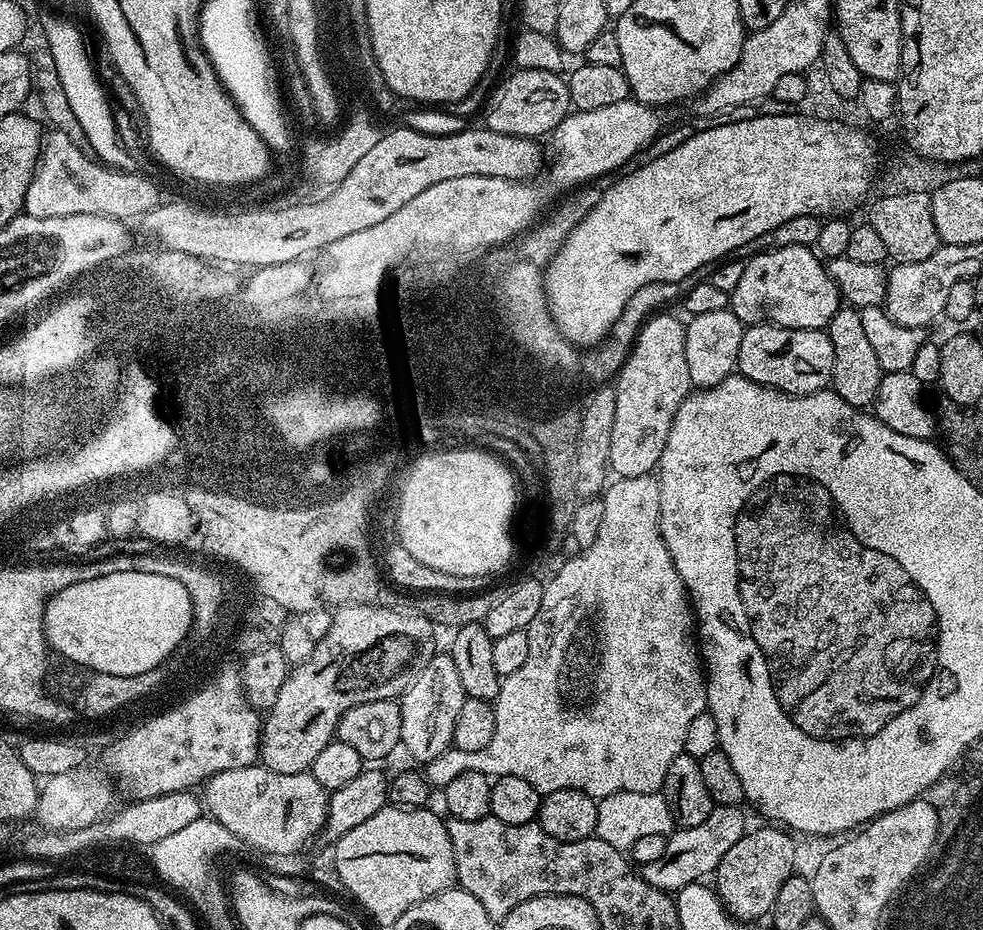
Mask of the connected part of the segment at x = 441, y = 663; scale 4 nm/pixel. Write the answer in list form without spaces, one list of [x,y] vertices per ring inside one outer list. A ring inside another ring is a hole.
[[[446,652],[437,653],[401,697],[402,734],[400,738],[403,749],[407,749],[421,764],[427,764],[449,751],[453,745],[454,725],[458,720],[459,711],[462,710],[462,703],[466,699],[462,680],[452,656]]]

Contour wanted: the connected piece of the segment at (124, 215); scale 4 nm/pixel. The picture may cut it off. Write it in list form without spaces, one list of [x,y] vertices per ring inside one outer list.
[[[52,130],[43,137],[40,159],[36,165],[36,172],[32,176],[30,186],[26,190],[23,211],[34,218],[47,216],[65,216],[66,214],[102,214],[113,216],[116,220],[125,222],[139,218],[151,208],[157,208],[162,202],[160,188],[152,180],[139,176],[139,171],[119,171],[107,167],[100,160],[93,158],[81,145],[75,144],[66,134]]]

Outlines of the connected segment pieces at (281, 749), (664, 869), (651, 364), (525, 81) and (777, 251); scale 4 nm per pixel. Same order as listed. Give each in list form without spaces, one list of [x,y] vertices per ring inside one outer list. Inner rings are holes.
[[[293,667],[286,678],[286,690],[278,690],[278,698],[274,706],[267,713],[262,724],[262,739],[260,742],[259,759],[263,767],[274,770],[278,774],[298,774],[307,772],[312,767],[314,758],[318,758],[316,752],[316,684],[306,684],[306,676],[302,676],[302,670]]]
[[[718,804],[713,807],[706,822],[699,826],[676,828],[668,836],[662,858],[658,858],[658,862],[646,862],[642,866],[646,882],[650,882],[650,886],[654,886],[659,892],[677,894],[686,886],[701,883],[706,878],[703,876],[711,877],[722,858],[726,858],[730,846],[734,846],[734,842],[738,842],[745,834],[744,810],[734,804]]]
[[[656,314],[644,321],[628,355],[629,365],[640,364],[640,388],[618,389],[616,404],[610,408],[616,415],[612,448],[617,477],[646,476],[659,465],[674,414],[693,387],[686,366],[685,321],[664,315]]]
[[[524,68],[513,71],[489,94],[483,123],[498,134],[547,137],[573,111],[567,79],[560,72]]]
[[[781,243],[778,248],[772,248],[769,250],[761,250],[757,251],[755,255],[752,257],[753,260],[750,259],[745,263],[744,269],[742,270],[742,278],[738,281],[738,286],[736,287],[736,291],[734,293],[734,303],[731,305],[732,313],[740,319],[745,326],[749,324],[763,324],[765,322],[770,324],[777,324],[778,326],[782,326],[783,328],[818,328],[821,330],[827,329],[828,324],[834,318],[834,314],[837,310],[842,307],[842,295],[836,283],[834,282],[834,278],[830,278],[830,274],[828,273],[825,261],[821,259],[819,255],[809,245],[806,244],[783,244]]]

